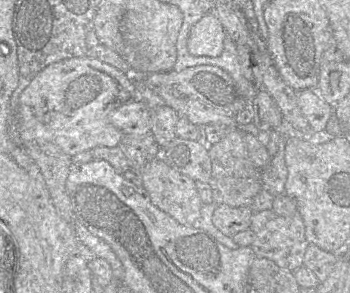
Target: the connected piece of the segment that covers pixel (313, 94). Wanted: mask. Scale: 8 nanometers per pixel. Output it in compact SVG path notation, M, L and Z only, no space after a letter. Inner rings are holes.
M316 89L297 92L297 100L311 133L325 131L334 107L325 102Z

